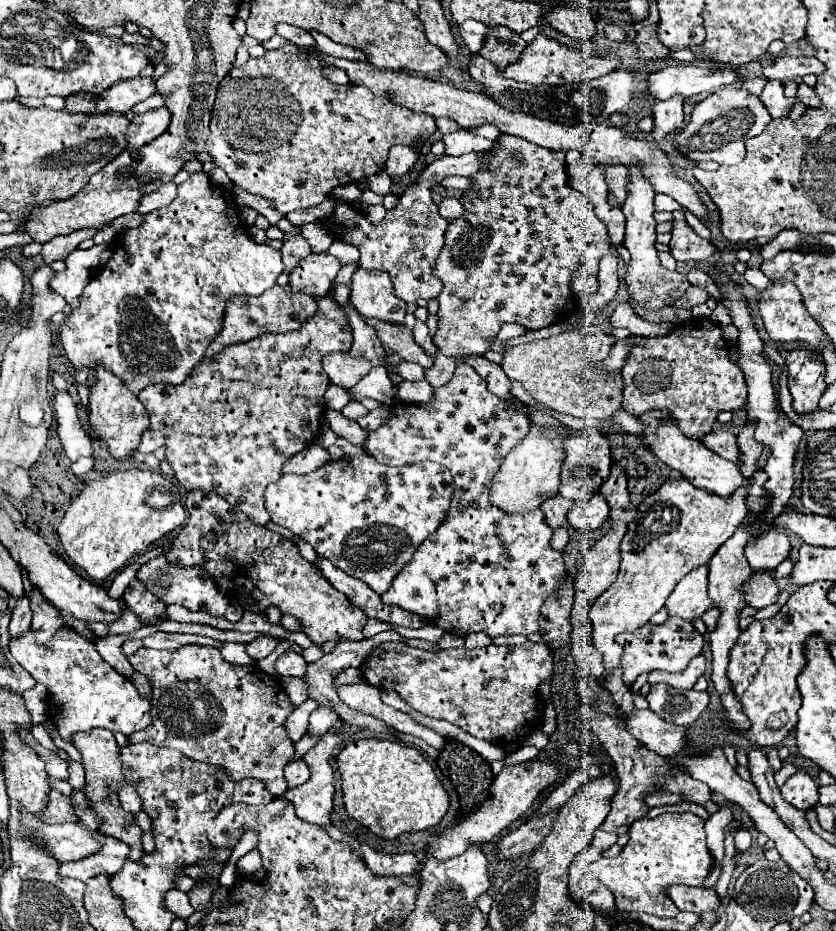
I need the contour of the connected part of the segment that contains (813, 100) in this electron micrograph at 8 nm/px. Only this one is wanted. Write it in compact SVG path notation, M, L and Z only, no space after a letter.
M799 84L795 98L797 98L797 102L801 102L805 106L815 106L817 104L817 96L815 96L813 88L809 88L807 84Z

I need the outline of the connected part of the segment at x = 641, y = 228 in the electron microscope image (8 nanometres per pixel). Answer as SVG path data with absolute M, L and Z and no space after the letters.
M627 164L627 200L623 204L623 214L627 218L627 228L625 228L625 240L623 246L631 252L631 262L627 264L627 288L631 298L643 306L643 308L665 308L671 306L677 298L683 296L683 292L691 286L687 278L679 272L667 270L655 250L655 204L653 204L653 186L641 172L641 164Z

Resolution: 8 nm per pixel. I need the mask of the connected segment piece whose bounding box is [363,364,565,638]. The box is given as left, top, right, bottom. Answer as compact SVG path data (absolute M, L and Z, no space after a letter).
M459 364L453 378L441 386L441 388L435 388L433 390L433 398L429 402L423 402L423 404L411 404L411 402L401 402L401 404L395 404L393 406L393 416L381 424L375 432L369 432L367 440L365 440L365 450L367 454L371 454L375 460L379 460L381 464L387 464L387 466L407 466L407 464L413 464L413 462L419 462L419 460L433 460L433 462L439 462L443 464L447 470L451 470L453 474L453 486L455 486L455 492L453 492L453 500L449 504L449 510L447 510L447 516L443 518L441 526L437 528L437 532L433 532L429 538L425 538L425 542L419 544L419 548L415 550L413 558L401 568L401 572L395 576L391 588L381 594L381 600L383 604L389 604L389 606L399 606L403 608L405 612L413 612L413 614L419 614L423 616L425 620L433 622L435 626L443 628L445 632L449 634L455 634L455 636L467 636L471 632L483 632L491 638L495 636L503 636L503 634L531 634L531 632L541 632L539 628L539 608L541 604L545 602L545 596L551 596L553 590L557 590L557 578L561 578L565 574L565 562L563 562L563 554L553 550L549 546L549 540L553 536L553 530L547 526L545 522L545 514L541 508L535 508L535 510L529 510L529 512L519 512L519 514L507 514L503 512L501 508L493 506L489 502L489 492L491 492L491 484L493 484L493 476L497 474L503 458L509 454L509 450L519 442L519 438L525 438L527 432L529 432L529 416L527 416L527 408L519 402L505 402L501 400L499 396L495 396L493 392L487 390L487 382L477 374L475 368L471 368L469 364Z

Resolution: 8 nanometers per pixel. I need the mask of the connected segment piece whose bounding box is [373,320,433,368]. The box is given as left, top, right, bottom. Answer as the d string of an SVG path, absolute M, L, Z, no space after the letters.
M373 320L373 326L377 328L377 336L379 336L381 344L387 344L403 360L415 362L423 368L433 366L433 356L423 352L423 348L413 342L413 334L405 324L391 324L391 322L383 322L383 320Z

